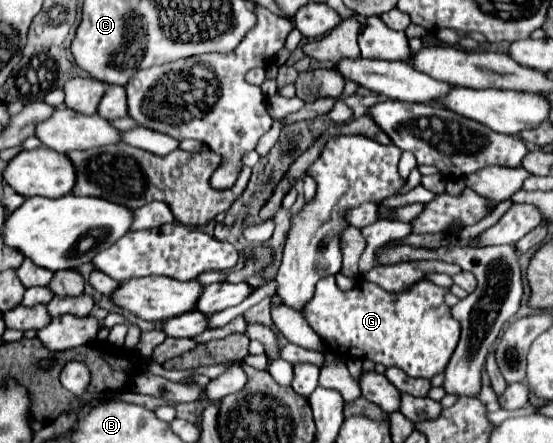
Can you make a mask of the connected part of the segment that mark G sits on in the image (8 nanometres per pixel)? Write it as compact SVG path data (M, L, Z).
M326 276L318 282L314 300L306 306L304 318L324 344L340 356L368 358L386 368L398 366L414 378L430 380L444 372L460 336L460 324L444 304L444 294L446 288L430 280L420 280L402 294L390 294L362 278L358 278L350 292L342 292L334 276Z

